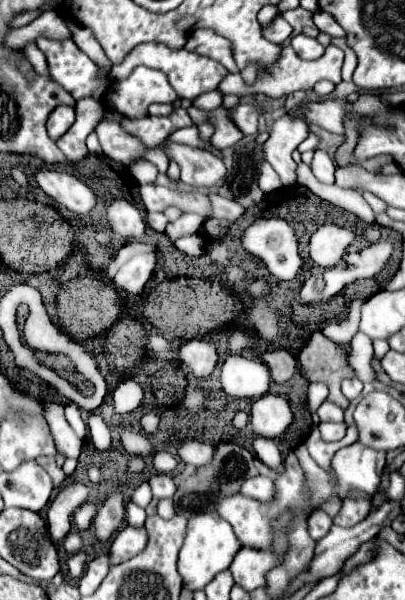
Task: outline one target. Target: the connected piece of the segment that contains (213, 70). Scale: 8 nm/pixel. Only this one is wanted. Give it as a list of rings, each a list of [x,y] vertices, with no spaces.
[[[148,42],[148,44],[138,44],[138,46],[124,58],[124,62],[112,66],[108,78],[110,78],[110,80],[122,80],[124,76],[130,76],[130,74],[132,74],[132,68],[136,68],[136,66],[140,66],[140,64],[150,66],[150,68],[156,68],[156,70],[162,70],[162,72],[168,76],[172,88],[176,88],[176,92],[180,94],[180,98],[188,98],[188,100],[194,100],[194,98],[198,98],[198,96],[204,94],[204,92],[216,90],[218,84],[220,84],[220,80],[228,74],[228,70],[226,70],[222,64],[216,64],[216,60],[212,60],[212,58],[208,58],[208,56],[200,56],[198,52],[190,52],[190,50],[186,50],[186,48],[174,50],[174,48],[168,48],[166,44]]]

